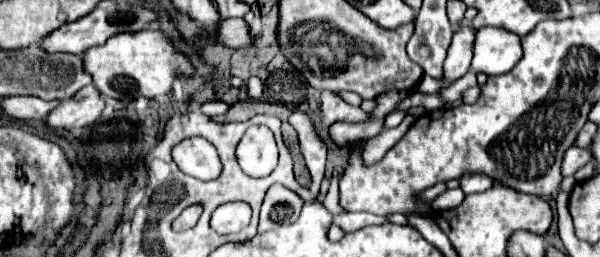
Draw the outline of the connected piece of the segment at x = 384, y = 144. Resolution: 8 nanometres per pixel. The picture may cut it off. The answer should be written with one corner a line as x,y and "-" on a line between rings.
407,115
402,120
400,126
396,126
396,128
384,128
378,136
368,139
366,146
364,146
366,164
374,164
376,160
380,160
406,134
406,130
409,130
415,121
416,119
413,116

